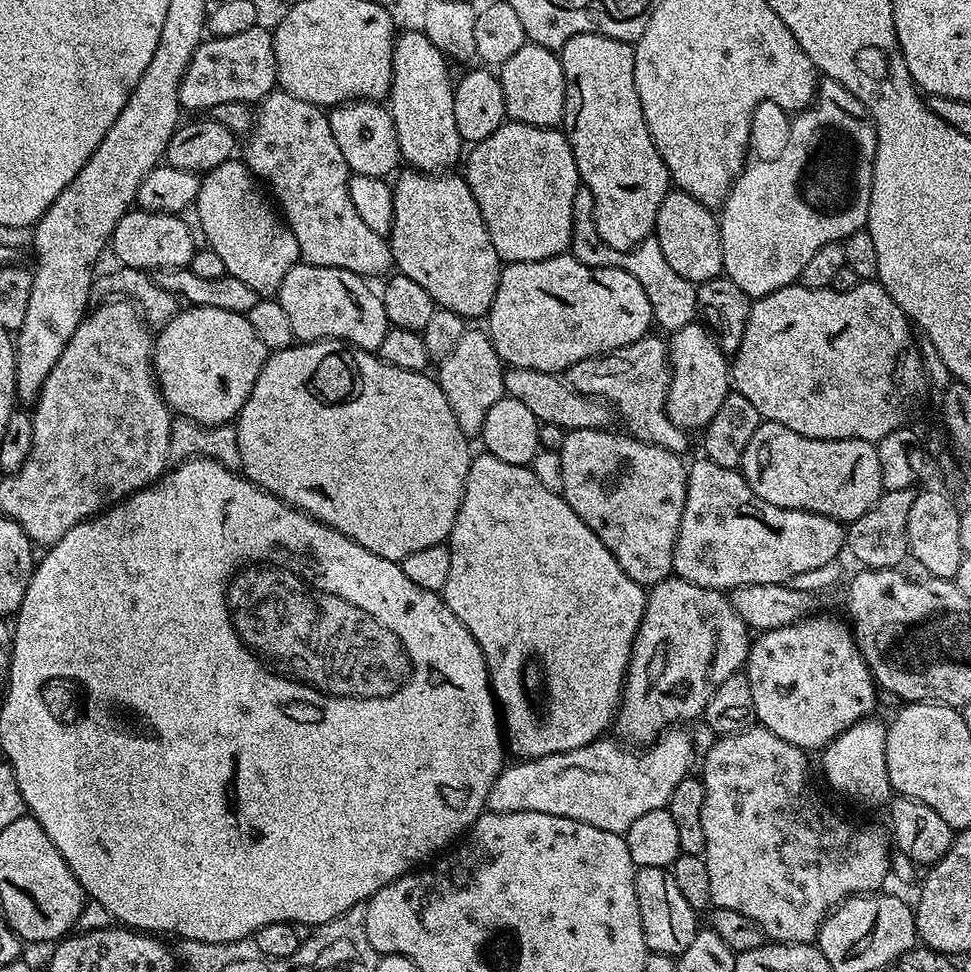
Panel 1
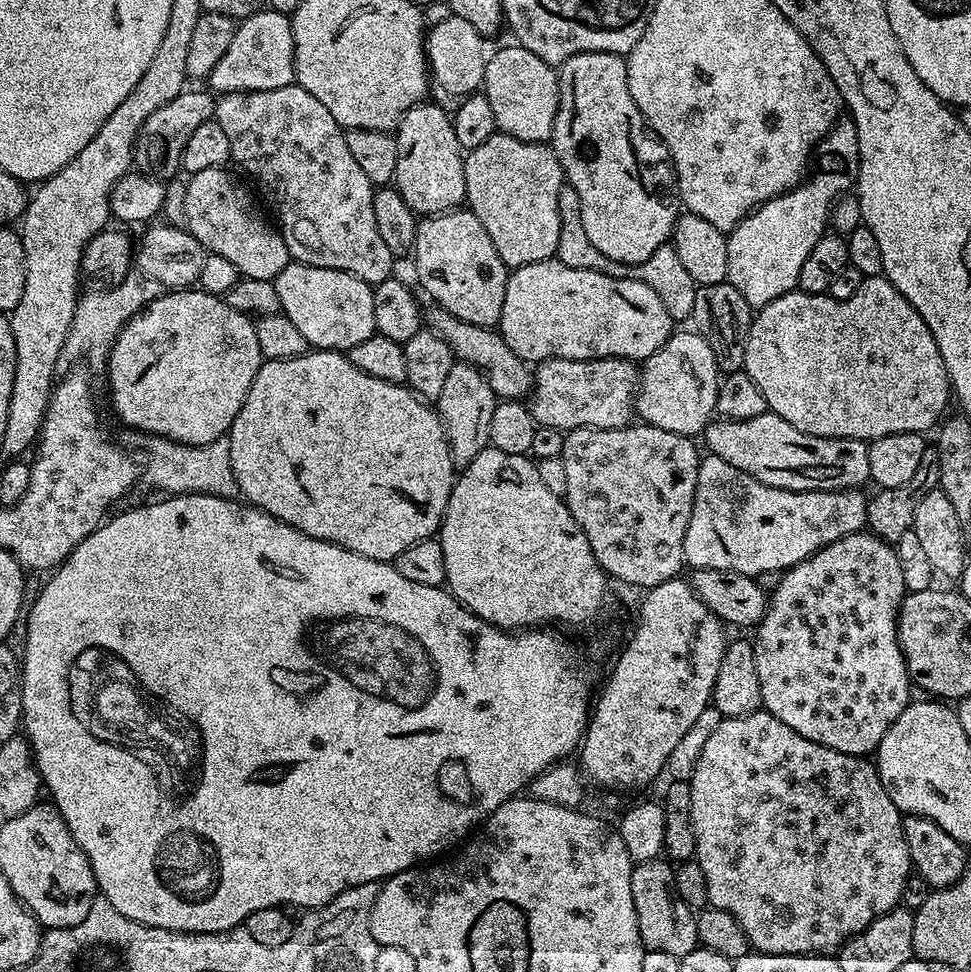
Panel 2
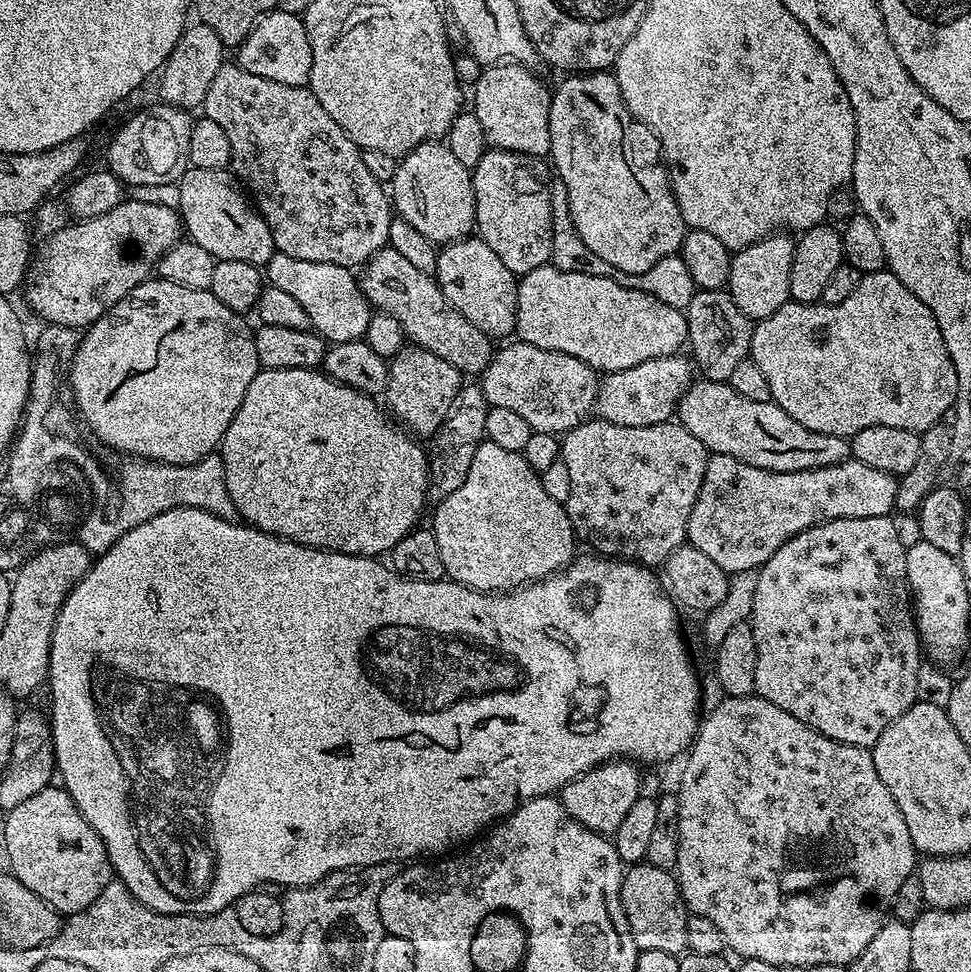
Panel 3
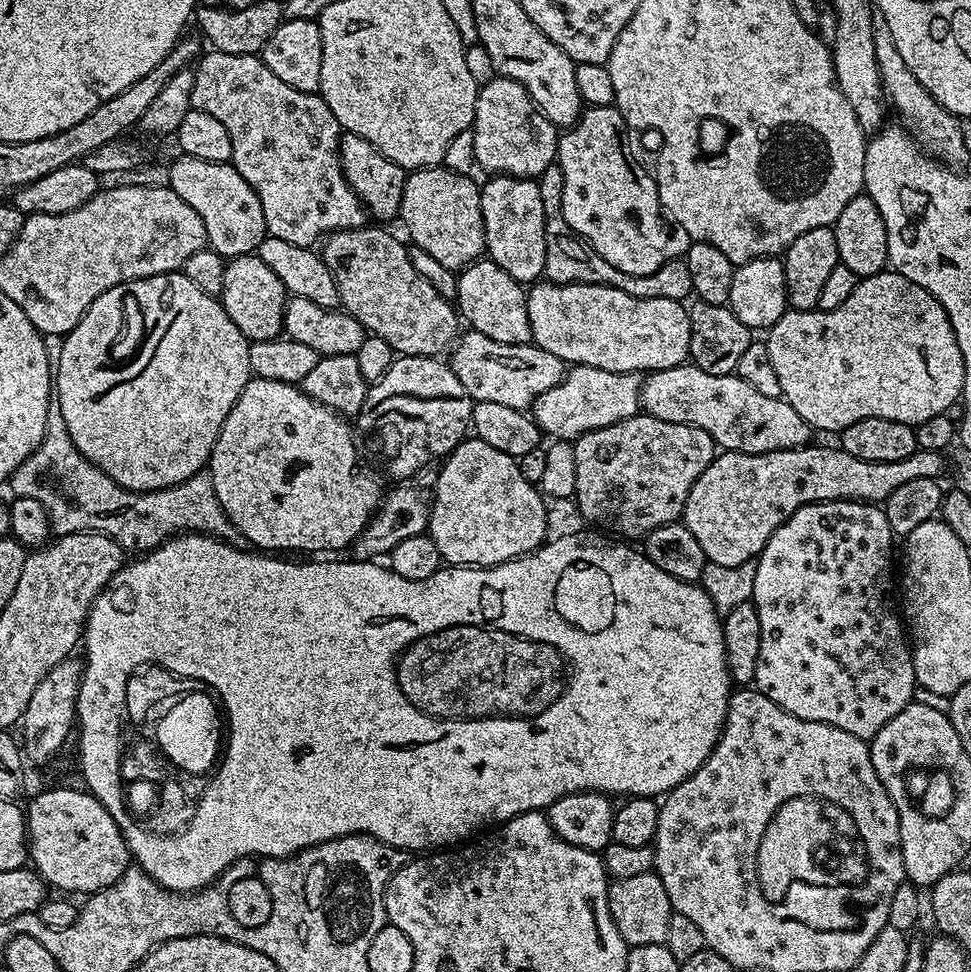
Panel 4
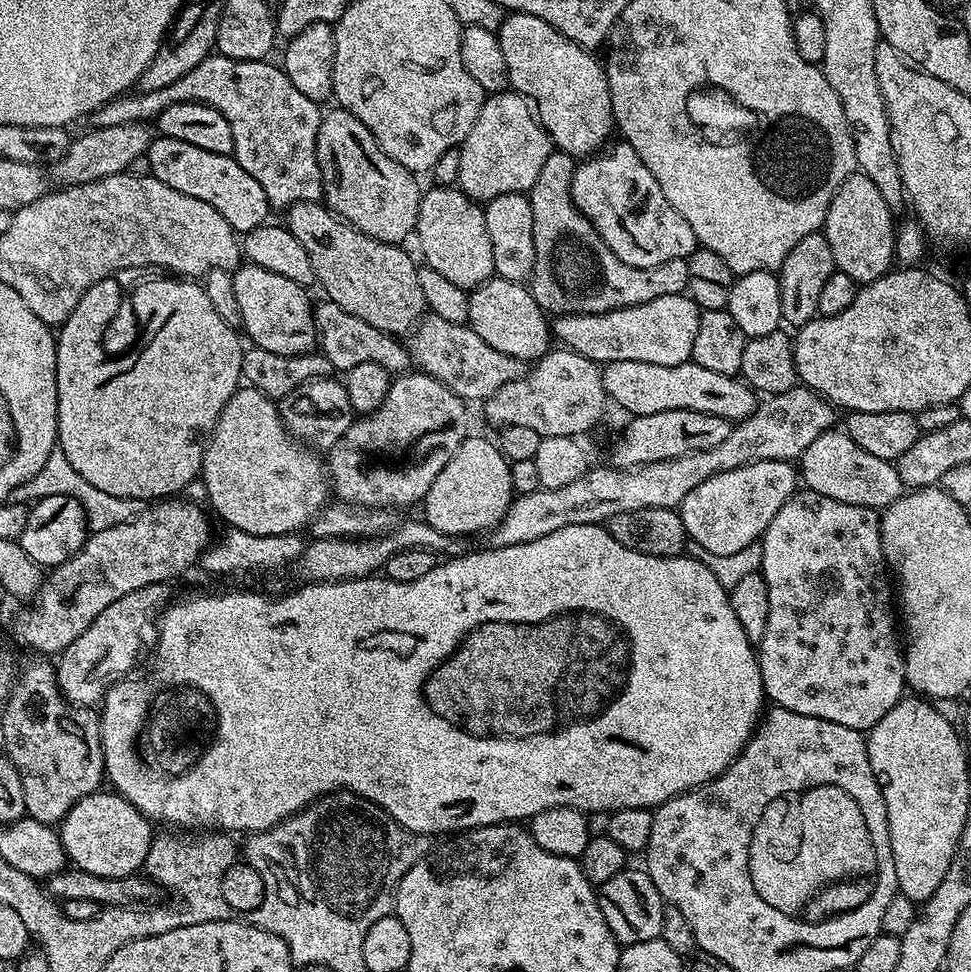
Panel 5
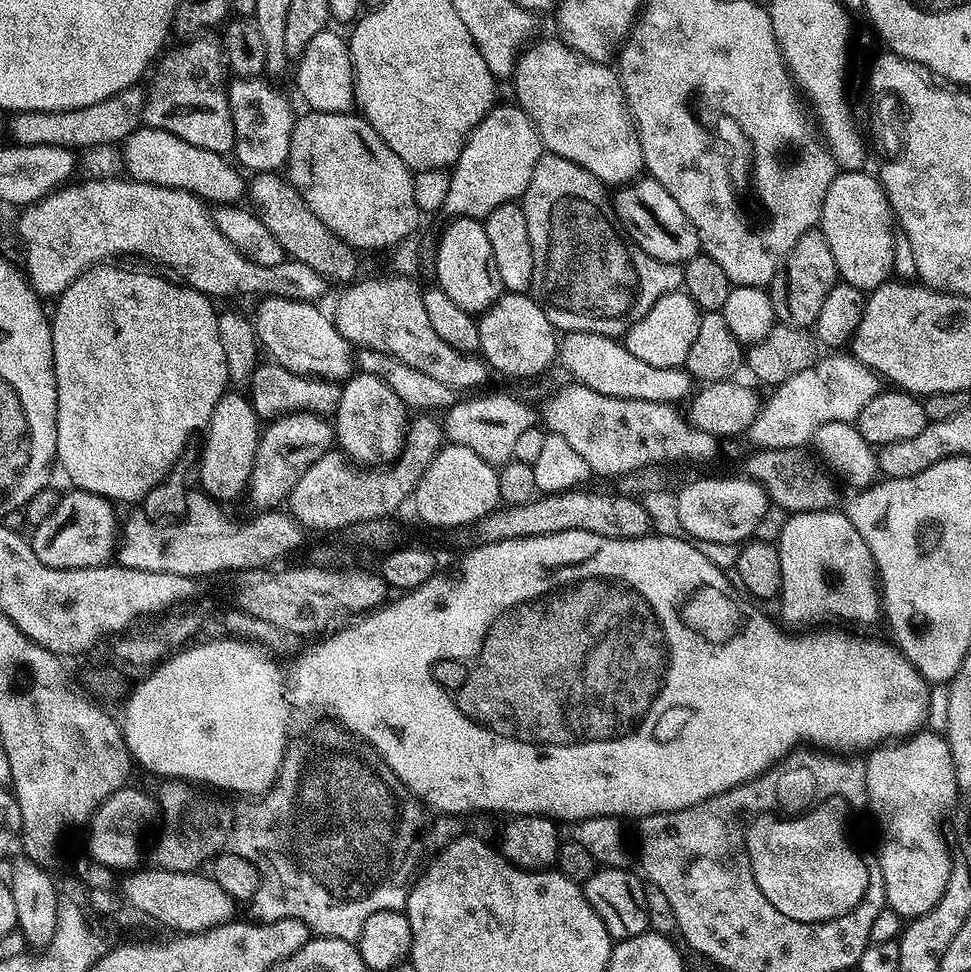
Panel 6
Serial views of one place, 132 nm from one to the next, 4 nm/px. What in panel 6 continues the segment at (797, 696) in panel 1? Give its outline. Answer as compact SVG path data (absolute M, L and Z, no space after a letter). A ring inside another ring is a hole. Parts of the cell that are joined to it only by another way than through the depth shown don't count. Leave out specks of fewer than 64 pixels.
M831 508L818 509L813 512L794 512L787 517L788 521L780 528L780 537L774 540L776 549L778 550L778 558L782 568L782 586L780 587L780 595L778 597L778 605L780 604L779 619L789 624L792 628L804 628L807 624L828 624L831 620L845 620L848 624L872 624L882 616L882 589L880 587L880 578L876 570L876 563L870 554L870 546L866 546L866 542L862 542L862 534L858 534L858 530L854 530L854 522L850 522L847 511L833 510Z

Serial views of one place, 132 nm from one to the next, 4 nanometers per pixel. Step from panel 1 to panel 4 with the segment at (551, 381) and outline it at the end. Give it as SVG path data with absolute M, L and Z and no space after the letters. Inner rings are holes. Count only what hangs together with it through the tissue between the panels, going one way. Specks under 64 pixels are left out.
M384 226L347 228L331 233L323 241L322 255L334 282L338 286L340 304L343 311L349 312L359 322L365 333L390 342L393 353L402 356L434 356L447 353L455 345L462 332L462 320L453 301L442 298L410 262L409 245L403 239L391 236Z

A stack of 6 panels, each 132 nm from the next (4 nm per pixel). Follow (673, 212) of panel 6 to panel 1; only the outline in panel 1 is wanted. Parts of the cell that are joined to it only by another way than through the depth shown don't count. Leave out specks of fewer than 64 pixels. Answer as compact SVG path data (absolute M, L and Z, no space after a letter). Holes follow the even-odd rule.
M597 32L578 34L559 49L566 82L563 131L566 133L583 187L594 194L594 218L602 239L614 250L630 252L656 230L658 206L670 190L668 167L658 154L642 114L642 102L634 86L634 48L627 40L615 40Z

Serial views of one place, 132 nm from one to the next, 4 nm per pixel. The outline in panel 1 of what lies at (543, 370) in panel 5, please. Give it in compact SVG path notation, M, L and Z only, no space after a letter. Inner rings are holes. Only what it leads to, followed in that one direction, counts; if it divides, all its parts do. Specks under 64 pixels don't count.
M693 322L682 326L682 330L671 333L666 340L670 379L666 414L674 426L685 430L703 430L718 414L718 406L728 397L730 391L730 360L718 346L715 336L703 323Z

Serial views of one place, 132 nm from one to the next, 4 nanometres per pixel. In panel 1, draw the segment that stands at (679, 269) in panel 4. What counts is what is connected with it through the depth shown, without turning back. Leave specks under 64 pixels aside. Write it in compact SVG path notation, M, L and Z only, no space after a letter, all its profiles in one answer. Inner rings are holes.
M581 186L574 194L574 222L572 223L572 242L570 254L578 262L591 268L617 268L626 270L626 274L634 274L646 290L646 298L650 298L652 319L657 325L665 328L665 333L671 334L682 330L682 326L693 323L697 319L696 290L697 285L691 284L682 274L677 274L670 262L666 262L666 254L662 254L662 246L658 246L655 235L647 236L638 247L630 252L614 250L598 234L594 218L594 194Z

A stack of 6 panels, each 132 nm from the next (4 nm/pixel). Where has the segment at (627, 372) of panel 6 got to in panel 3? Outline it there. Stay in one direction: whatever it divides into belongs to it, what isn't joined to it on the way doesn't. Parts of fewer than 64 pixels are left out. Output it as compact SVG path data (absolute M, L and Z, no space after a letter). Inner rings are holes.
M697 379L684 391L678 409L678 423L698 442L702 442L709 453L718 456L733 456L750 466L775 472L801 472L815 468L829 468L849 459L850 444L845 437L834 434L818 434L802 422L794 422L786 410L771 400L753 402L742 398L722 380Z

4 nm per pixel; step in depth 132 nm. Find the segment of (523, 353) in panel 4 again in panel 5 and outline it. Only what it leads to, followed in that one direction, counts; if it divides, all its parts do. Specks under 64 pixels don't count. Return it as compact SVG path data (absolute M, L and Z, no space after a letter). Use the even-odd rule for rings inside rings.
M425 315L407 340L406 347L411 363L419 371L454 390L454 394L461 396L465 402L489 400L495 392L502 390L502 386L526 375L525 361L510 358L510 354L501 354L484 339L478 338L472 328L446 322L446 318Z

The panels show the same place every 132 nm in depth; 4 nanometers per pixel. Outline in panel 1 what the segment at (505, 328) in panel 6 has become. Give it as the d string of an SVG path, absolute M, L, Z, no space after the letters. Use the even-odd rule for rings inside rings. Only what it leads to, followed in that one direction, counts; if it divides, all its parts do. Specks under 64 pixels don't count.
M404 171L395 177L392 184L394 222L390 247L395 271L418 282L418 286L422 286L422 290L430 294L430 298L437 306L454 310L454 314L465 318L487 317L490 306L494 302L494 294L498 290L502 261L494 250L494 242L490 242L490 234L478 210L478 202L474 202L474 194L470 190L467 179L463 175L452 176L456 174Z

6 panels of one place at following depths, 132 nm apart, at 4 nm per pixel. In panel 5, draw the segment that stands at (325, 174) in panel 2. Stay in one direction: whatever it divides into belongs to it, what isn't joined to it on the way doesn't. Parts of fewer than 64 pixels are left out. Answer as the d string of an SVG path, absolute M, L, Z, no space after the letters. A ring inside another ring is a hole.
M210 54L202 62L198 62L198 66L190 70L190 74L178 78L178 82L170 82L170 86L162 90L136 90L131 94L115 96L92 113L90 124L92 128L148 124L155 121L162 114L162 110L175 104L205 104L218 110L218 114L222 114L222 118L230 122L230 134L234 138L232 155L236 157L242 170L246 170L246 174L250 174L250 178L254 178L254 182L258 182L258 186L266 190L266 198L273 209L287 210L292 204L307 200L319 201L323 197L324 183L316 158L316 139L322 108L317 101L306 98L306 94L294 87L294 82L290 82L283 67L276 65L275 68L268 60L235 60Z

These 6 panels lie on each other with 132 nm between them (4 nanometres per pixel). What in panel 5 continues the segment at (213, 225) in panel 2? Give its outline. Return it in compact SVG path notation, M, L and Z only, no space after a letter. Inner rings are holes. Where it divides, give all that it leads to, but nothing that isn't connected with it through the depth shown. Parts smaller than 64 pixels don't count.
M157 135L148 147L150 175L158 182L170 186L170 190L178 190L182 194L190 194L190 198L198 198L209 206L214 206L218 214L237 234L254 230L259 224L269 219L270 205L266 198L266 190L242 170L236 157L226 154L214 154L210 150L202 150L202 146L190 146L190 142L182 142L182 138L170 138Z

